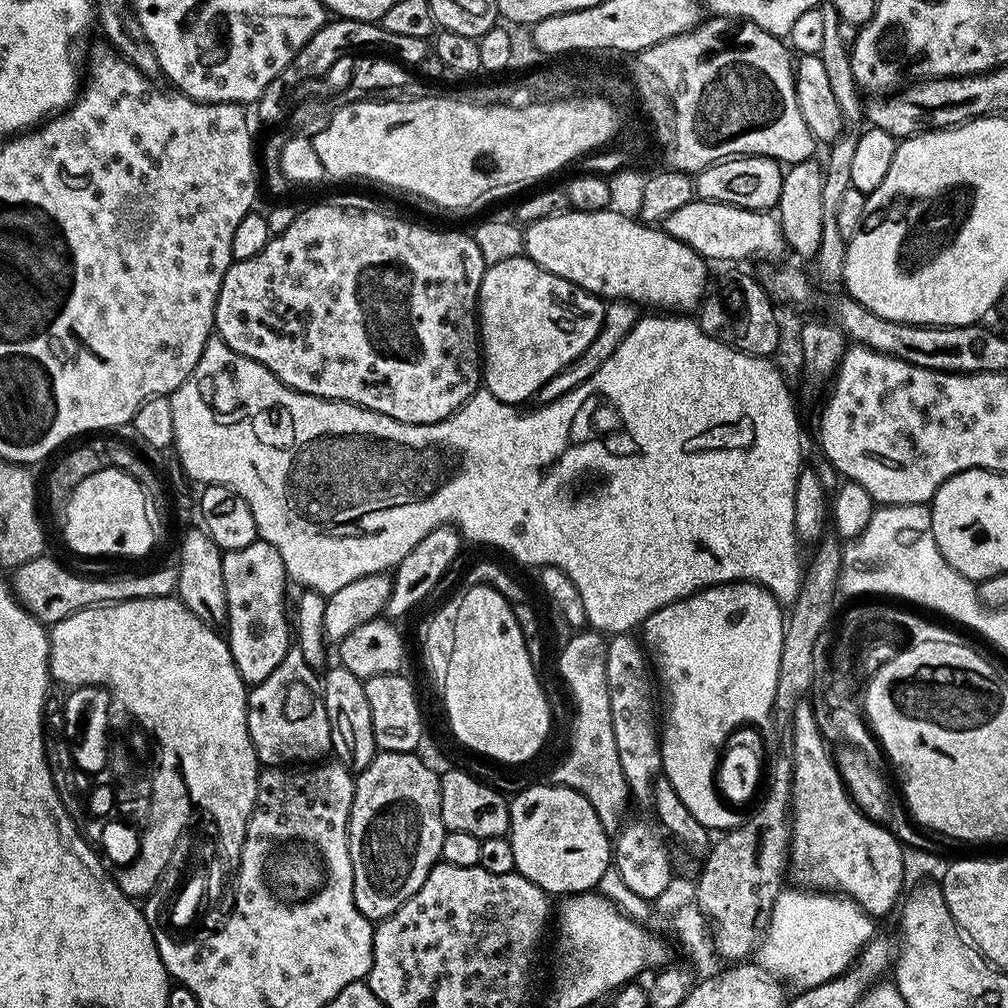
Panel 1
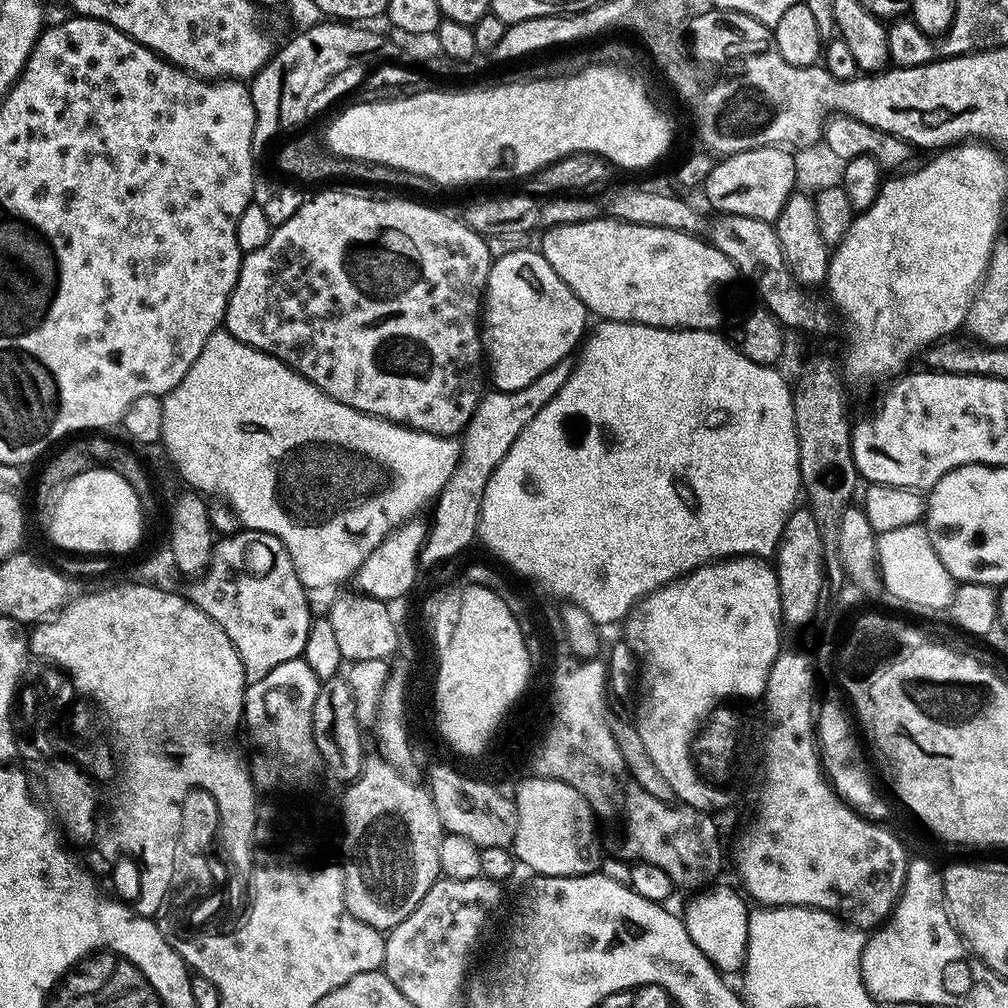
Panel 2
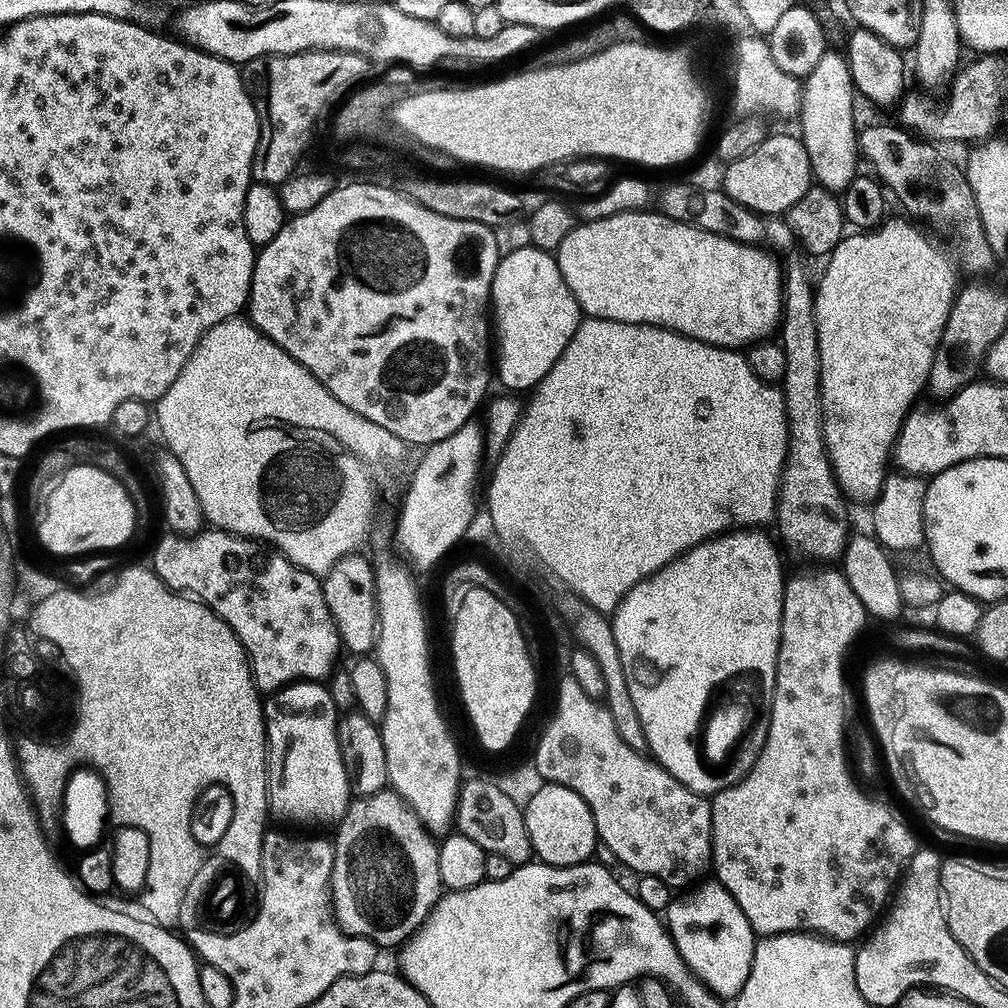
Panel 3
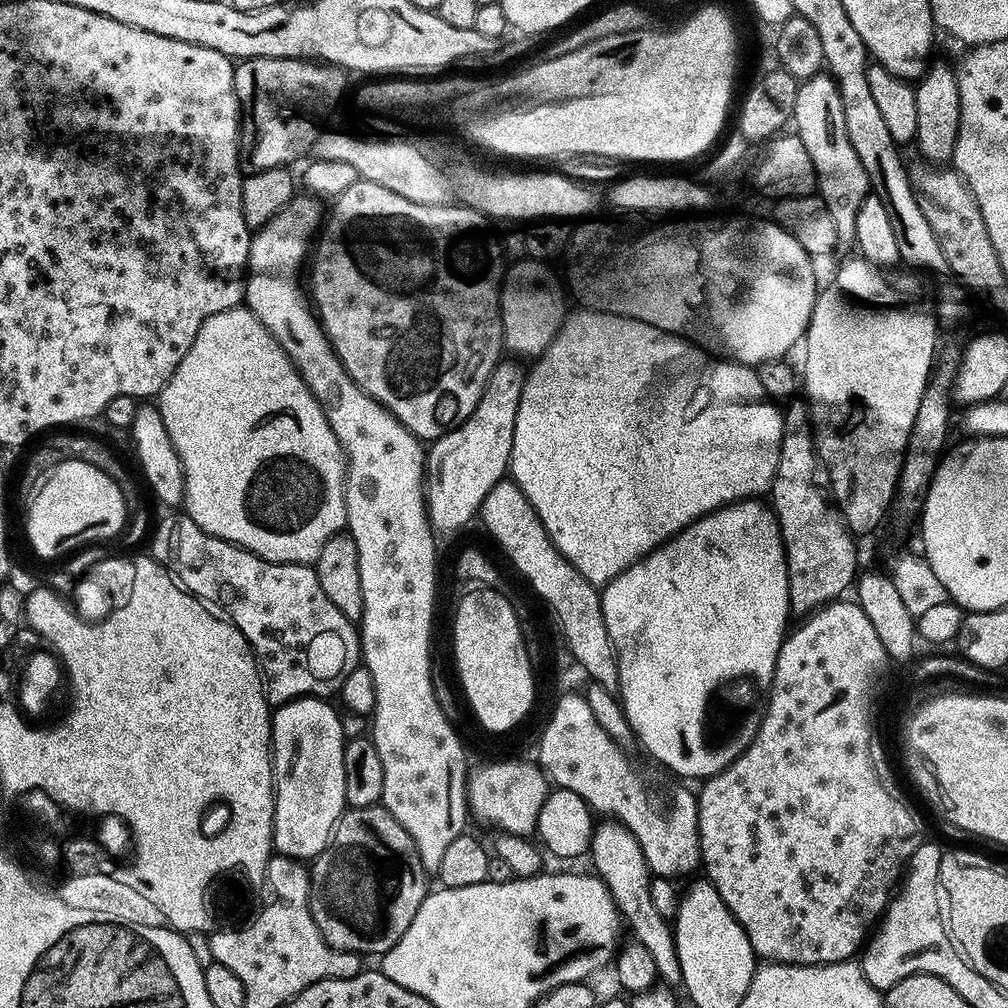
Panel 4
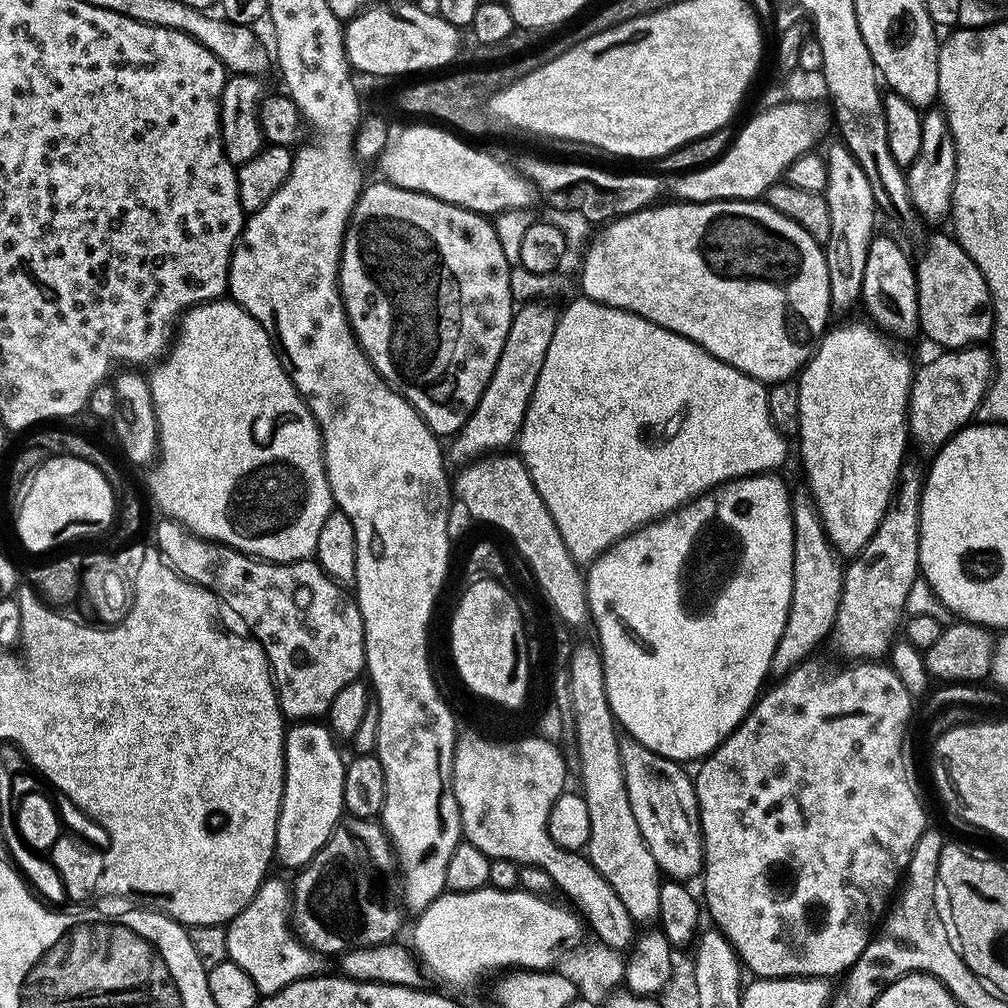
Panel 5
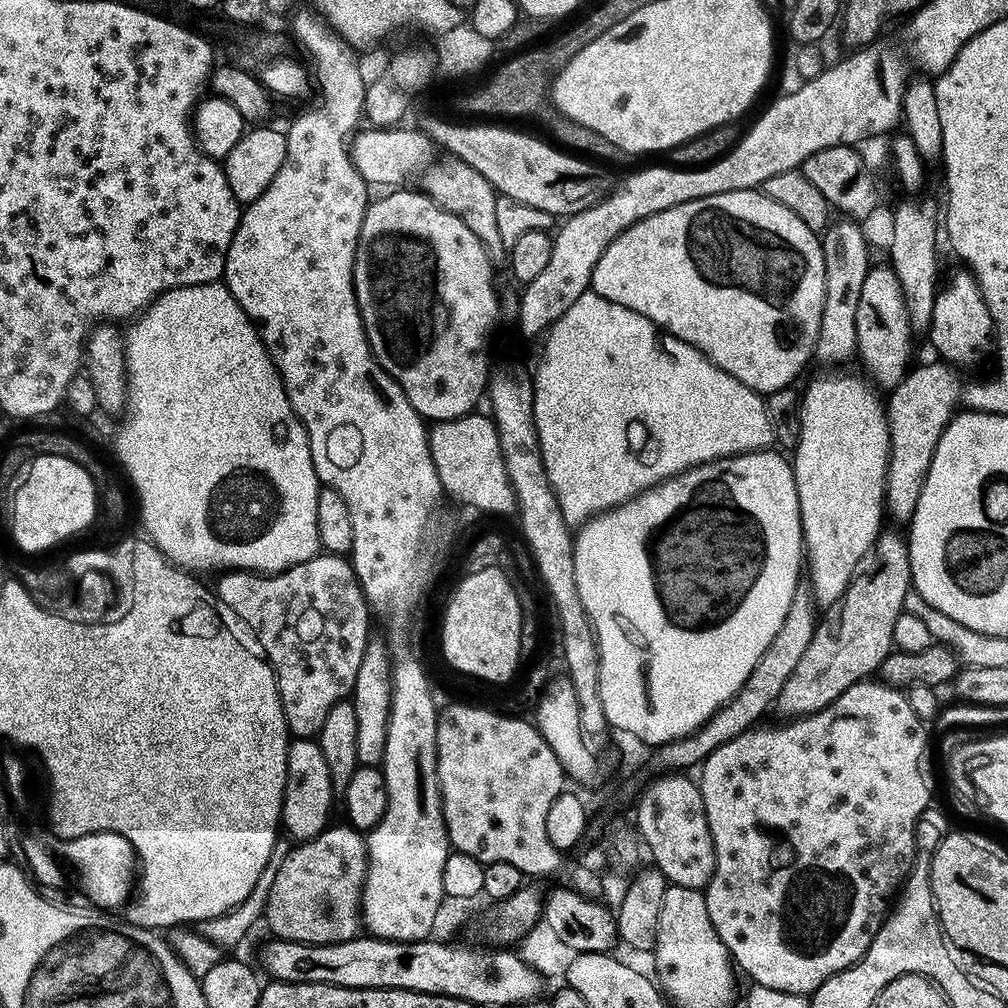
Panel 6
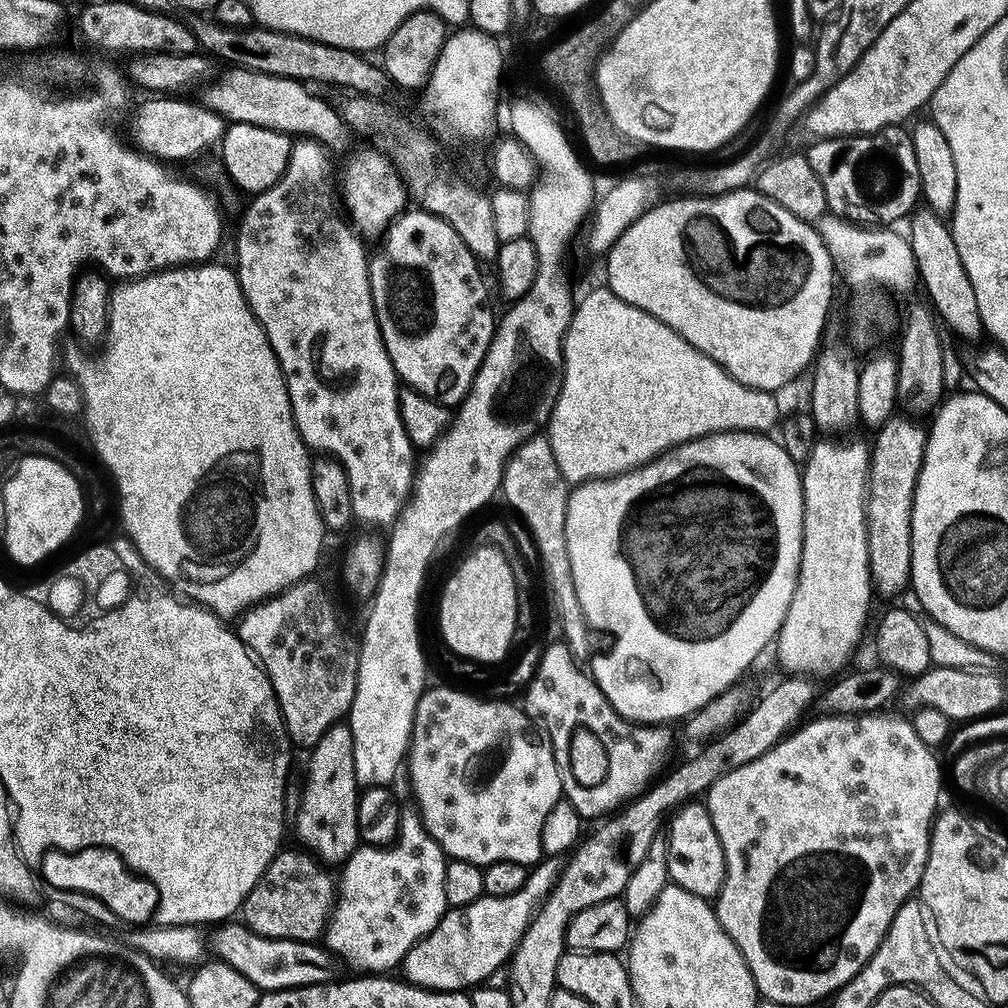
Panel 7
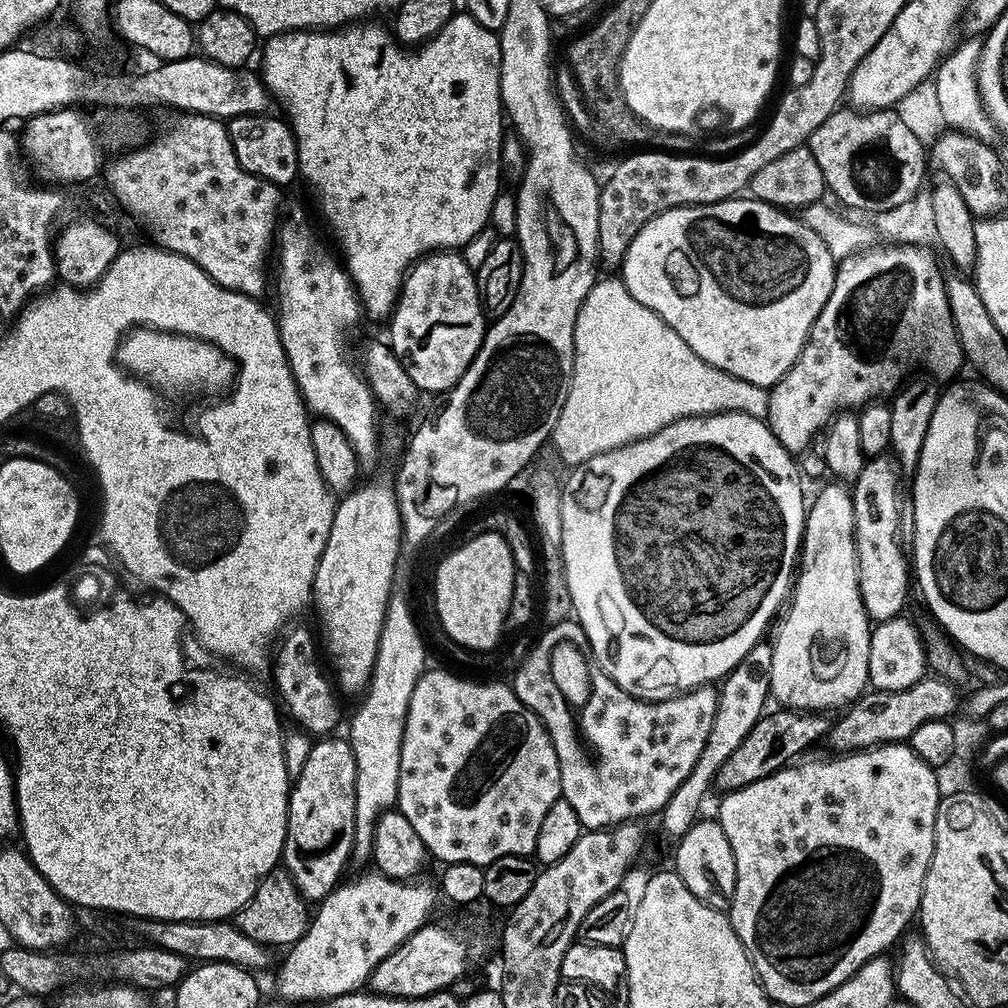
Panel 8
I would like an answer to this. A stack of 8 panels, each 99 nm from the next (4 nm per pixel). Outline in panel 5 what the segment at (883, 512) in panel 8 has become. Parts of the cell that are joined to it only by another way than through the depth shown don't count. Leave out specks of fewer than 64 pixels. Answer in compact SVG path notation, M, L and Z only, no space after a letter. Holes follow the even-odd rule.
M987 347L953 348L939 354L915 369L908 396L909 435L915 443L917 441L931 450L941 448L975 417L980 403L984 401L982 385L991 384L994 375L994 356Z

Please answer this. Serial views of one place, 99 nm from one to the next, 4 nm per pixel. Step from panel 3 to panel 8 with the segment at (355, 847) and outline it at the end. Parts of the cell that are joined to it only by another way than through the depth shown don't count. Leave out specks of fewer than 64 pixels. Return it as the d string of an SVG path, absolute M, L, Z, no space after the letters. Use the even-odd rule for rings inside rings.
M277 866L267 872L256 887L256 892L248 899L248 903L236 913L234 923L236 928L246 934L246 938L254 938L254 942L267 946L269 949L287 949L297 944L308 932L310 923L310 908L300 891L296 889L296 883L292 881L292 875L283 866Z

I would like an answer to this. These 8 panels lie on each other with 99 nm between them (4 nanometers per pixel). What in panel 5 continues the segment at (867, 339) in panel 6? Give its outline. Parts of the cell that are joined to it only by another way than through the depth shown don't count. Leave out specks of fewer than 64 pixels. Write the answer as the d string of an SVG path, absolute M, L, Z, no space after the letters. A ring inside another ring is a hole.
M873 235L866 257L860 300L868 311L871 323L889 337L900 338L896 336L912 336L920 332L920 307L914 260L904 253L903 246L894 237Z

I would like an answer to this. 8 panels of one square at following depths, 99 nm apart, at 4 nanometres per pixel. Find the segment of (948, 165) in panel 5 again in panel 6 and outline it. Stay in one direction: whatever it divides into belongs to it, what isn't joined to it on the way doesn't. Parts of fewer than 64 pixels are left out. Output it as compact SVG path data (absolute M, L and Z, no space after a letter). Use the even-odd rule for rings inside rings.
M904 198L902 200L896 208L896 213L892 216L892 245L888 248L889 254L892 255L890 266L896 271L896 277L902 286L913 333L924 334L932 325L934 302L938 291L938 280L936 284L936 224L938 228L938 216L936 220L936 208L928 200L916 198Z

